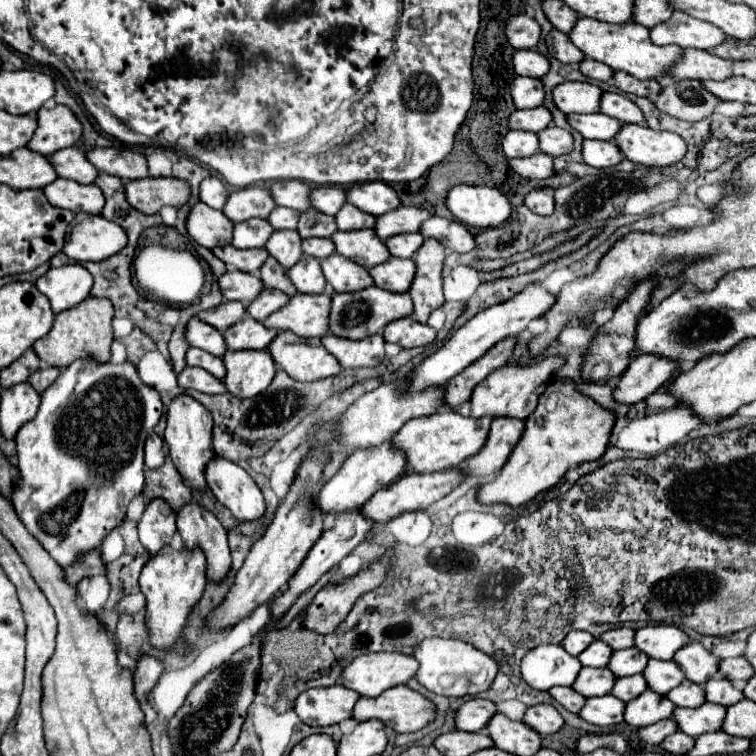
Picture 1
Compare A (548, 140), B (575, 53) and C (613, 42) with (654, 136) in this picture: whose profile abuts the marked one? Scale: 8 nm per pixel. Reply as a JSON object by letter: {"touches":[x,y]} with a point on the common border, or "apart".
{"A":"apart","B":"apart","C":"apart"}

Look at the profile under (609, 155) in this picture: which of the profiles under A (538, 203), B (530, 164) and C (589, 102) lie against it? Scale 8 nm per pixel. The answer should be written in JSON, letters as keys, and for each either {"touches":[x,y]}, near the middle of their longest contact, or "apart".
{"A":"apart","B":"apart","C":"apart"}

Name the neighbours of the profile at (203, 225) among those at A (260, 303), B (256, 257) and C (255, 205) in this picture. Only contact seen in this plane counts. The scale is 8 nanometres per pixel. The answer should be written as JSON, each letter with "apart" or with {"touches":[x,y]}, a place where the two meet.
{"A":"apart","B":{"touches":[221,245]},"C":{"touches":[227,217]}}

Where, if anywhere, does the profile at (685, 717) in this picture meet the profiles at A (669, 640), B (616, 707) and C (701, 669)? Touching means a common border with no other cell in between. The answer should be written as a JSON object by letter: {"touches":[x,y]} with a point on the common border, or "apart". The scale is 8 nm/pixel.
{"A":"apart","B":"apart","C":"apart"}

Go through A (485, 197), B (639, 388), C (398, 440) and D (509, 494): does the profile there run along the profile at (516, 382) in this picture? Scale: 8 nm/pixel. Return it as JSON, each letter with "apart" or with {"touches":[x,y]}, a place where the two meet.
{"A":"apart","B":"apart","C":{"touches":[480,418]},"D":{"touches":[537,400]}}

